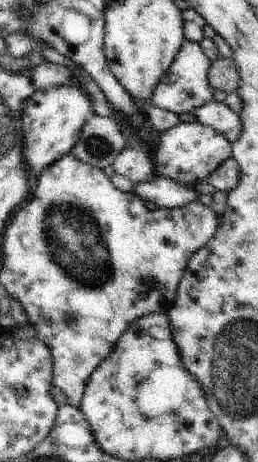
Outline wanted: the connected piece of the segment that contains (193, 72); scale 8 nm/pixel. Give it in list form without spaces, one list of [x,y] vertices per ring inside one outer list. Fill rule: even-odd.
[[[185,39],[166,75],[161,77],[159,84],[154,88],[151,97],[154,105],[182,115],[210,103],[214,100],[215,92],[208,81],[210,66],[211,61],[206,57],[200,43]]]

